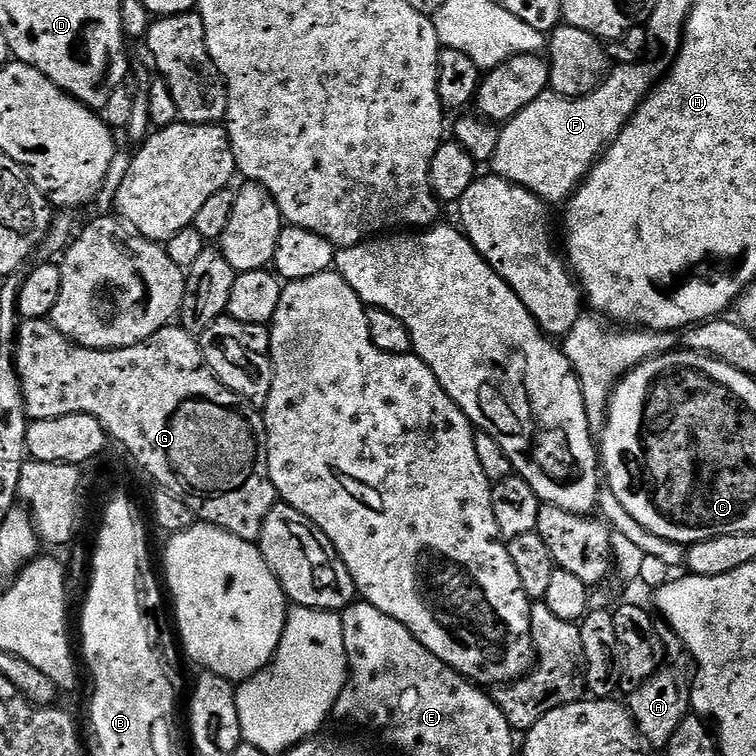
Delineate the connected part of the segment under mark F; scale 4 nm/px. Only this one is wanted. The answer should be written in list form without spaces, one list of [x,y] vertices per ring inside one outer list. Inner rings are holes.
[[[648,62],[618,64],[593,92],[577,100],[568,100],[551,90],[542,93],[500,128],[491,171],[530,190],[549,206],[563,205],[580,187],[604,149],[627,126],[661,76],[662,72],[651,68]]]

